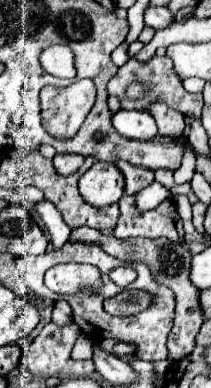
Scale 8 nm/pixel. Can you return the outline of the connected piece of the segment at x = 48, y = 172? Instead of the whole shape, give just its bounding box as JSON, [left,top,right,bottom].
[28,153,120,231]

